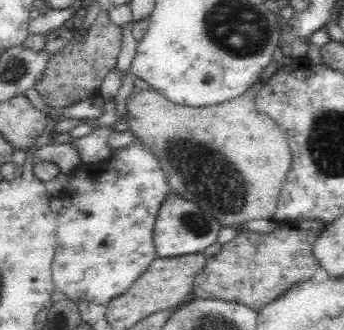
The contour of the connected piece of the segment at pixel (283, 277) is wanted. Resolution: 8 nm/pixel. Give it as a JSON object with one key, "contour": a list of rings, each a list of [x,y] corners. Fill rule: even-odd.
{"contour":[[[282,220],[271,233],[238,231],[219,253],[206,258],[204,268],[193,279],[191,296],[237,302],[258,312],[295,283],[313,278],[320,267],[311,251],[324,226],[319,220]]]}

